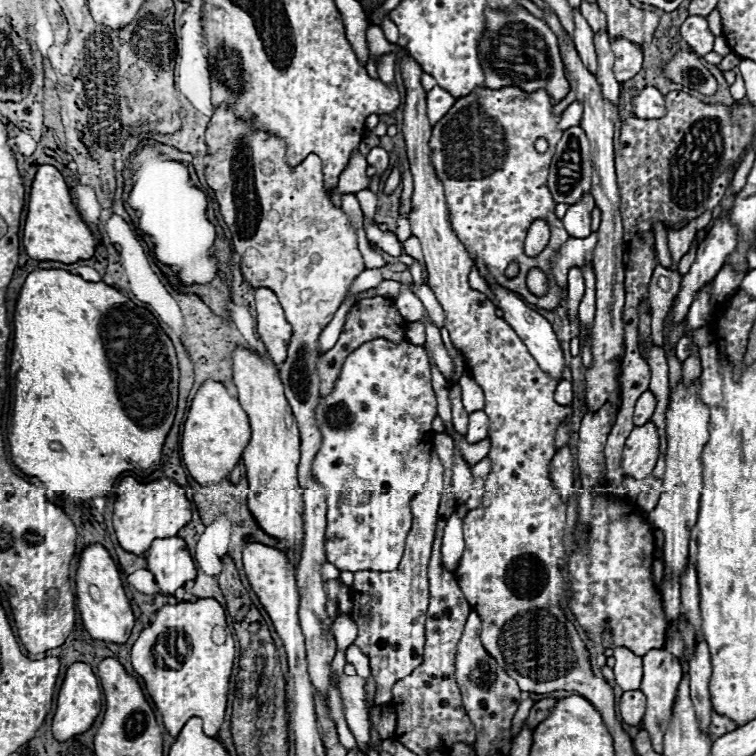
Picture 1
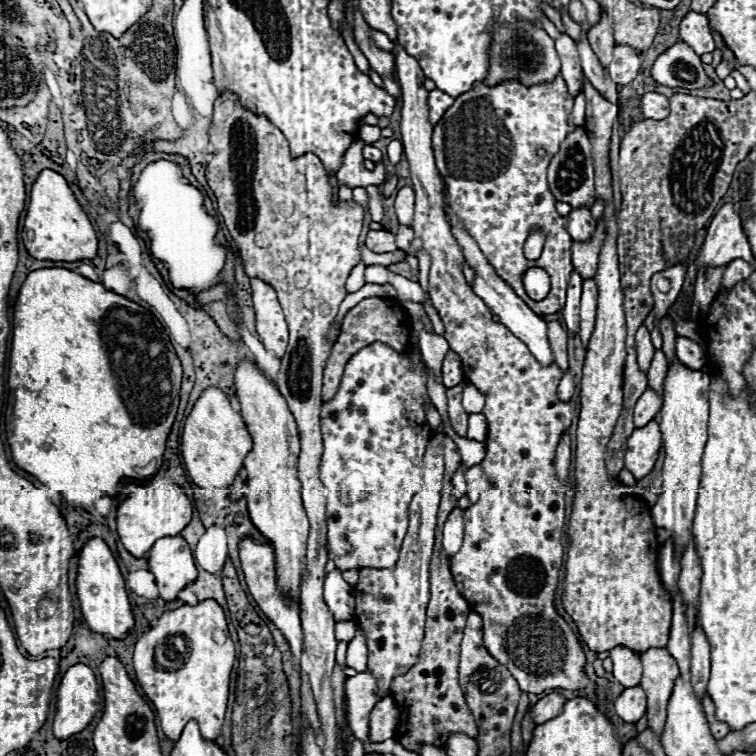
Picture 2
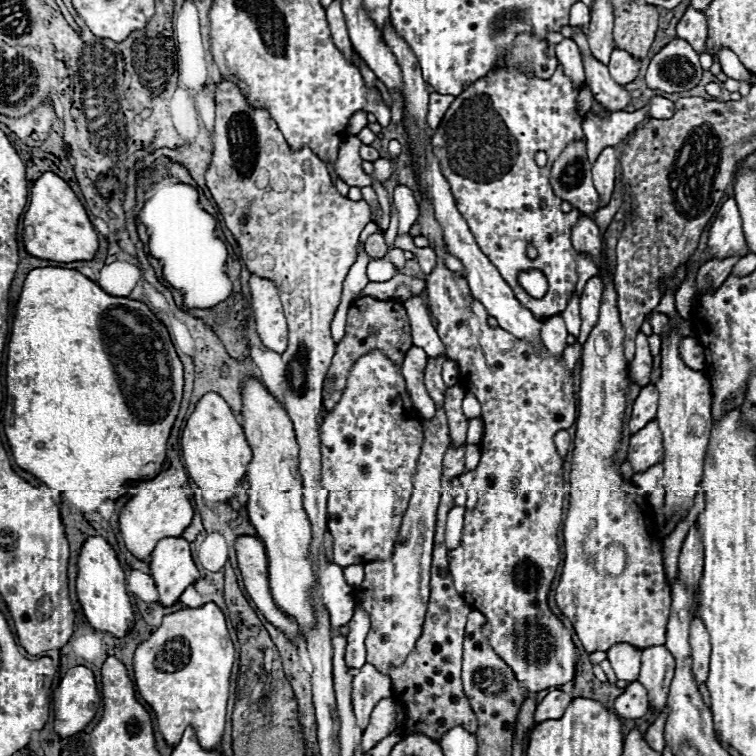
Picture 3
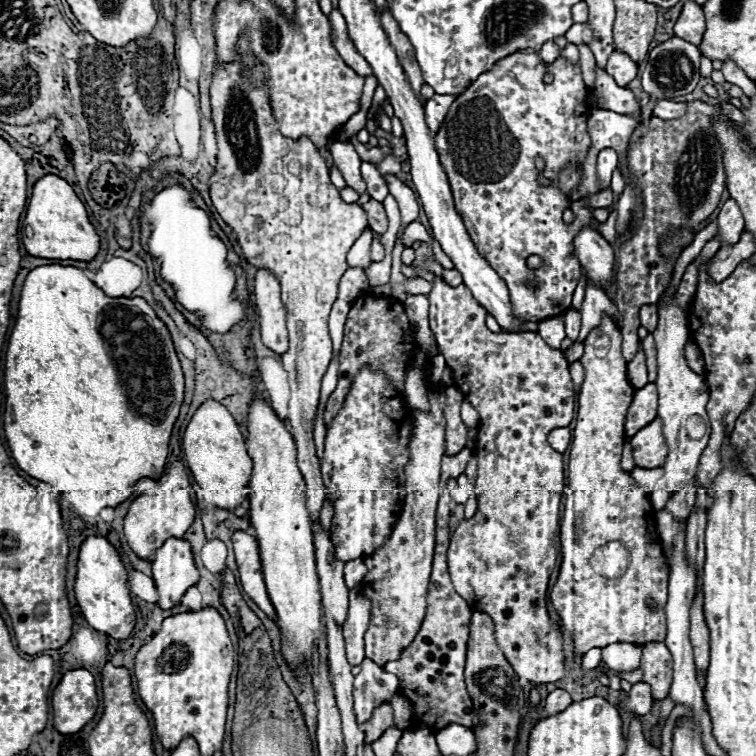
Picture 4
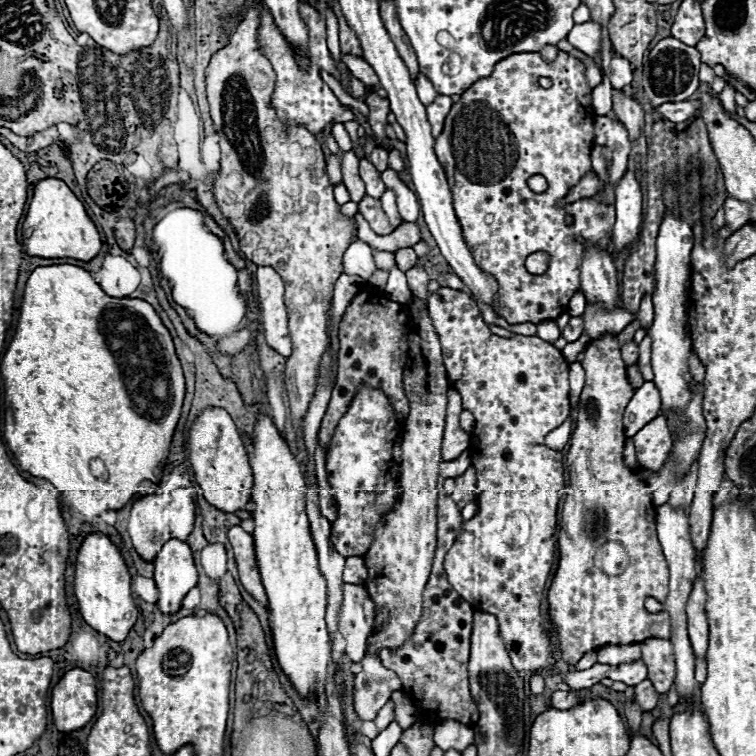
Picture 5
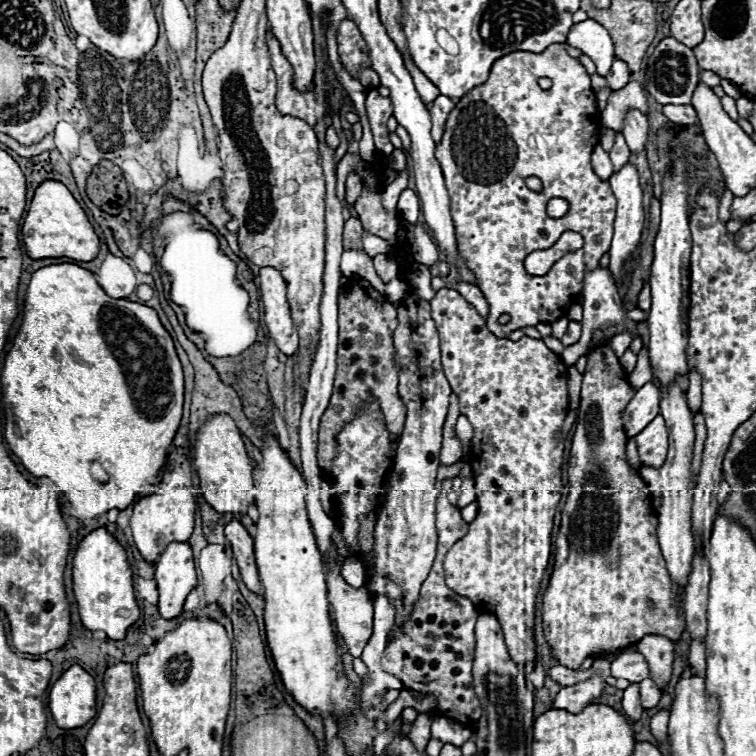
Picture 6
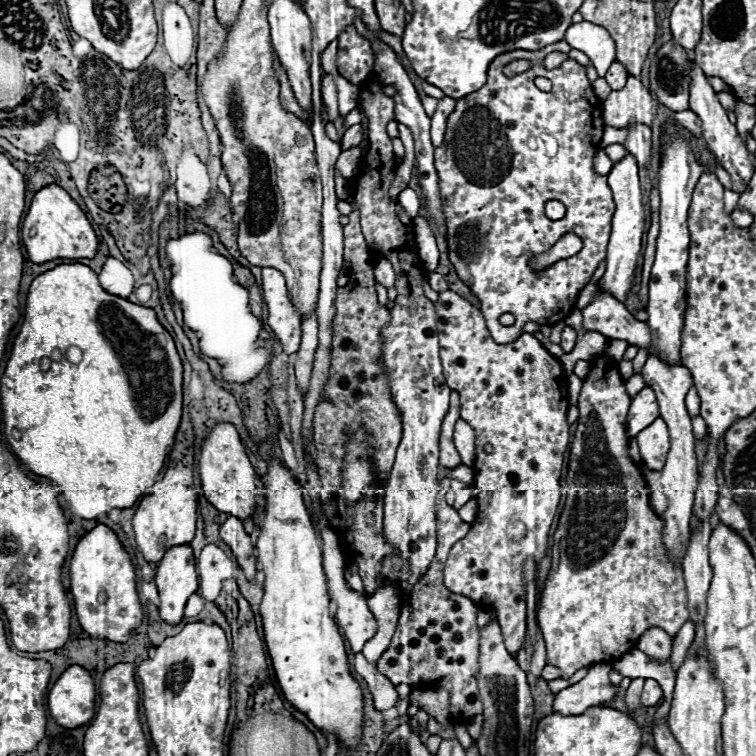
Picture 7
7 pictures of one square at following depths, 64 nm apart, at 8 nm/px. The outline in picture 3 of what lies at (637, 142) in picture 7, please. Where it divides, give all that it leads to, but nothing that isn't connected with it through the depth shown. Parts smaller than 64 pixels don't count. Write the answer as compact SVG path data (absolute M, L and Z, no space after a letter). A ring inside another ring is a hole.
M588 56L584 60L588 86L594 94L594 98L608 110L626 110L632 104L632 96L624 86L618 86L612 76L608 74L608 68L600 64L596 58Z

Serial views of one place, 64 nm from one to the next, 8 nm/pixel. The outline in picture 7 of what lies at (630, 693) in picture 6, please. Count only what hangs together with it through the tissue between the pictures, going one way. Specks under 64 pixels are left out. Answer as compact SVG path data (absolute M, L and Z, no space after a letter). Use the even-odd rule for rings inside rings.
M634 678L630 688L626 690L626 706L630 710L636 710L640 706L640 694L642 694L642 688L644 688L644 678Z

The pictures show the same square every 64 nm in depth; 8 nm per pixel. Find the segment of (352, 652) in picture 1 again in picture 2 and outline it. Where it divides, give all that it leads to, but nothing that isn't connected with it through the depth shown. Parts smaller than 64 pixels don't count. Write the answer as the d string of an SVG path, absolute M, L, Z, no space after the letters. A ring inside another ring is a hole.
M356 628L354 638L348 642L348 654L346 654L346 664L348 668L354 668L356 672L364 672L366 670L366 638L362 628Z

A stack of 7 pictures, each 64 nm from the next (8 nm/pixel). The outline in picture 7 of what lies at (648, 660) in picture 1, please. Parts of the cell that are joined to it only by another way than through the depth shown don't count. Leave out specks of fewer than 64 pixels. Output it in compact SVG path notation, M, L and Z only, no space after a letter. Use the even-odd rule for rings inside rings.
M658 626L646 630L642 634L642 638L638 638L636 650L648 654L650 658L656 658L656 660L666 660L670 656L670 650L672 650L672 638Z

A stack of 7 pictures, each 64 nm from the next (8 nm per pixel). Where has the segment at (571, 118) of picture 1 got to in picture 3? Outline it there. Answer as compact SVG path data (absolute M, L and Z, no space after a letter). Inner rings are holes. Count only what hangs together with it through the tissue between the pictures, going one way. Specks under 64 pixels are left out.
M584 86L580 90L580 96L578 96L578 112L580 112L580 116L586 116L590 106L592 106L592 92L590 92L588 86Z

